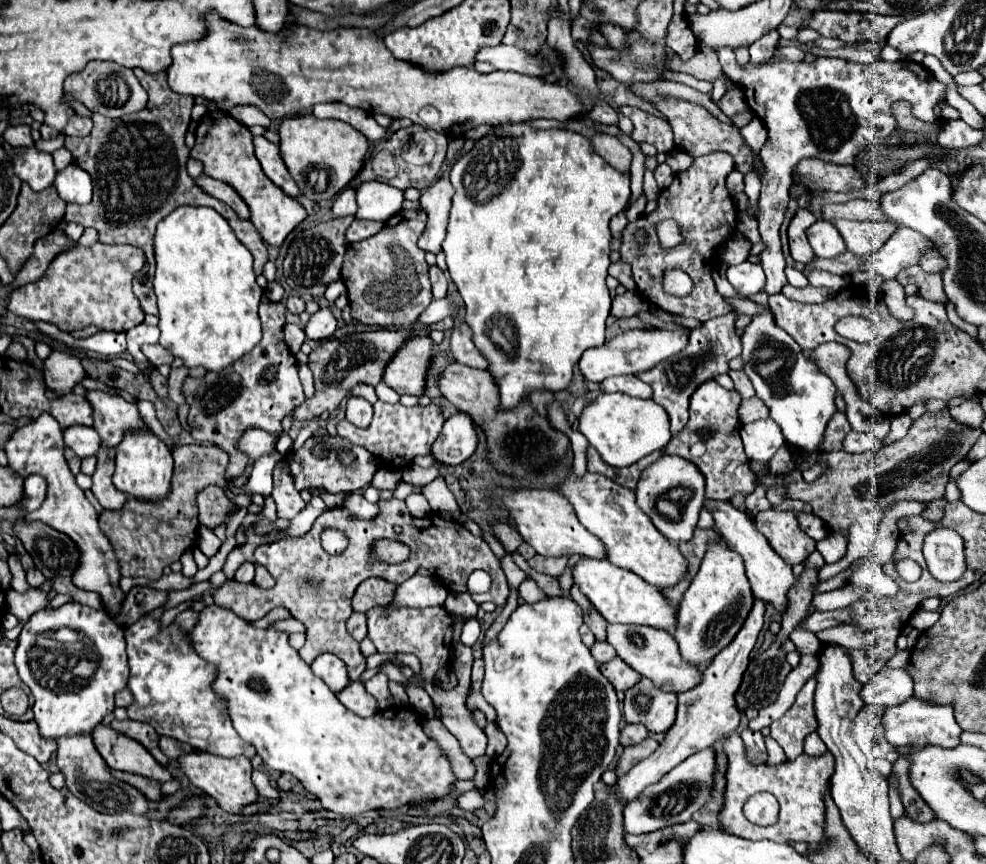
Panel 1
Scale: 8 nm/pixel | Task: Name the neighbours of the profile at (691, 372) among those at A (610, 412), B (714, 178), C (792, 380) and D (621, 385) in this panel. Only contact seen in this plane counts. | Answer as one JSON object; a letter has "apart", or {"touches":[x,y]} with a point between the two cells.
{"A":{"touches":[666,413]},"B":{"touches":[717,316]},"C":{"touches":[741,346]},"D":{"touches":[647,384]}}

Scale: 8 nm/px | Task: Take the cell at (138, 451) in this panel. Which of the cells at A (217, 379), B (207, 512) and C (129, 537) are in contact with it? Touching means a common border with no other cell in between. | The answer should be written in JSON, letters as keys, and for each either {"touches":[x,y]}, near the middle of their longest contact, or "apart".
{"A":"apart","B":"apart","C":{"touches":[169,489]}}

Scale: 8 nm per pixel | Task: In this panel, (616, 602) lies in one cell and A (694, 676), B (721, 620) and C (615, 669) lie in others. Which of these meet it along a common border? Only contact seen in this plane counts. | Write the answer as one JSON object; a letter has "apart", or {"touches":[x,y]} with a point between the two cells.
{"A":{"touches":[642,625]},"B":{"touches":[675,619]},"C":"apart"}

